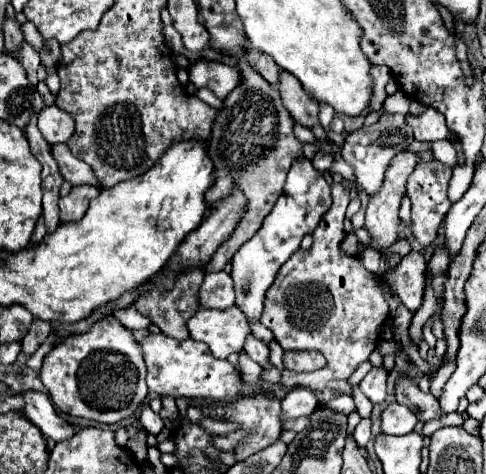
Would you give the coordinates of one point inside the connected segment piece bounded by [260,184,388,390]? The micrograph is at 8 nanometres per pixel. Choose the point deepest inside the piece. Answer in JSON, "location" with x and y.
{"location":[322,300]}

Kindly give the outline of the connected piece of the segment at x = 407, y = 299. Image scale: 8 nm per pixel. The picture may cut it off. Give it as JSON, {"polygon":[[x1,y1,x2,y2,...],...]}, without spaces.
{"polygon":[[410,252,402,258,392,272,392,280,386,280,392,292,400,298,400,302,414,314,424,300,426,286,426,260,418,252]]}

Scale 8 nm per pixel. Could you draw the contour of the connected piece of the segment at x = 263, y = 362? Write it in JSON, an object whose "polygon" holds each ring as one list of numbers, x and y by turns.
{"polygon":[[248,334,246,342,244,342,244,352,246,352,254,362,258,362,264,370,272,368,272,364,268,362,268,346,266,346,262,340,254,338,252,334]]}

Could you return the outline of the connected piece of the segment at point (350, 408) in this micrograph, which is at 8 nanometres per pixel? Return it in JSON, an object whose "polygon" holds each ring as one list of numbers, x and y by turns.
{"polygon":[[336,396,334,400,330,400,328,402,328,408,330,410,334,410,334,412,344,412,344,414,350,414,350,412,354,412,356,410,356,404,354,404,354,400,352,400,352,396]]}

